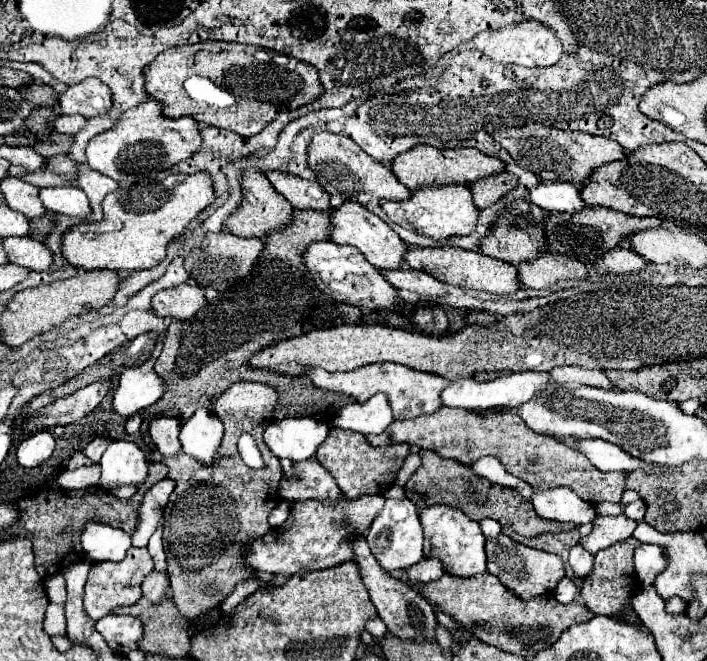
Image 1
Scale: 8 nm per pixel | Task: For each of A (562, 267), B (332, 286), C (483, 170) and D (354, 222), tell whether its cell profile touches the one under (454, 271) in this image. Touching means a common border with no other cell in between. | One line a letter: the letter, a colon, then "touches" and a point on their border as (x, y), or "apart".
A: touches (517, 275)
B: apart
C: apart
D: touches (403, 255)

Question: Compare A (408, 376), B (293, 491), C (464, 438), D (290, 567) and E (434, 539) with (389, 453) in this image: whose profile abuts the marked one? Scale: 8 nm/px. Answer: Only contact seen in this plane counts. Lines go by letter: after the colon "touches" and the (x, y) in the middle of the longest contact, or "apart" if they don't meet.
A: apart
B: touches (331, 475)
C: touches (384, 445)
D: touches (364, 495)
E: apart

